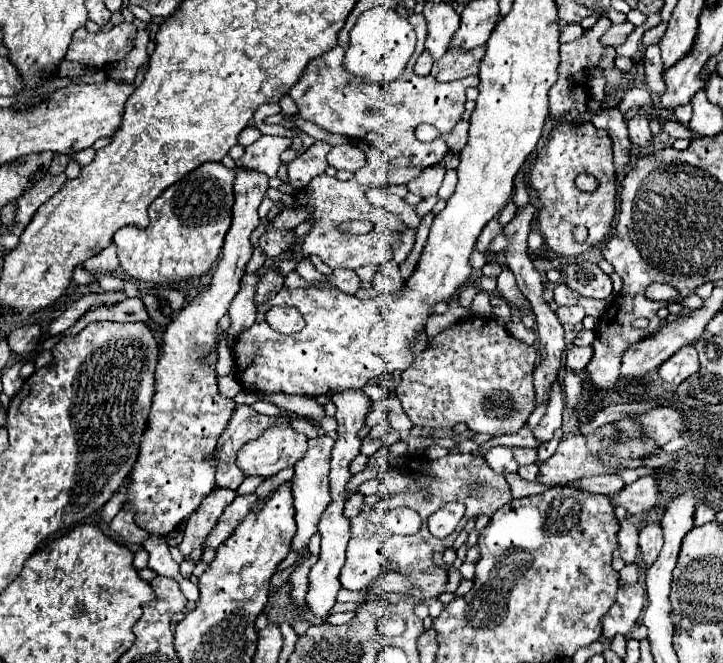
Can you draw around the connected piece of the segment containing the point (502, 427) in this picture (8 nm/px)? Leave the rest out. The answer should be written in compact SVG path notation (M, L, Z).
M464 318L428 342L428 348L416 356L416 362L402 372L402 382L396 386L396 396L414 426L420 428L452 428L464 422L476 434L516 434L532 414L534 384L532 372L536 368L536 350L526 342L510 336L494 318Z

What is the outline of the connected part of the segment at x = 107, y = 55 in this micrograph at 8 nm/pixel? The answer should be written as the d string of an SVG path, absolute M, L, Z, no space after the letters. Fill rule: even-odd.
M122 22L114 26L110 32L96 32L90 34L86 28L74 32L72 44L66 52L66 60L82 62L86 66L104 68L106 64L120 62L132 50L136 36L136 26Z

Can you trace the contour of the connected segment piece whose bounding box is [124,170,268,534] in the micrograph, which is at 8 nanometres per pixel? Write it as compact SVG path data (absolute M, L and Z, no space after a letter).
M236 170L236 182L234 182L234 210L232 210L232 226L224 240L222 258L218 262L218 268L212 276L212 284L204 288L190 304L186 304L176 318L166 326L160 358L156 366L156 392L148 416L148 426L140 438L140 452L138 460L128 476L128 494L124 500L126 508L132 508L136 524L146 530L148 534L170 534L178 528L180 522L184 522L204 500L204 494L210 494L210 490L216 486L214 472L216 472L216 458L212 456L218 444L220 434L226 430L234 410L236 402L232 398L224 398L218 392L218 376L214 372L214 364L206 366L202 364L202 358L210 356L218 344L216 338L216 324L218 320L228 314L228 306L232 298L240 290L240 280L246 272L246 264L252 258L252 244L250 234L260 224L258 206L268 190L268 176L258 174L252 170Z

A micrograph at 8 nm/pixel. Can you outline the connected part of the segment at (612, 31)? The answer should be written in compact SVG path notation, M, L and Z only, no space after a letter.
M630 22L612 24L612 26L604 32L604 36L602 36L600 42L604 42L606 46L620 46L620 44L626 42L626 38L628 38L628 34L630 34L632 30L634 30L634 24L630 24Z

